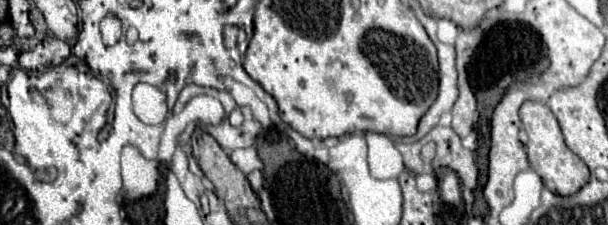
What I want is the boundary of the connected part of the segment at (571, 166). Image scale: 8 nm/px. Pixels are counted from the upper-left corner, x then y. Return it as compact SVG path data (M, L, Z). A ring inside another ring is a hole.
M526 100L520 106L520 120L522 120L522 126L524 126L526 134L528 134L528 144L526 144L526 148L528 148L528 162L534 168L534 172L542 178L544 186L548 190L552 190L554 194L560 194L560 196L570 196L570 194L578 192L588 182L590 170L566 146L566 142L562 138L562 132L560 132L560 126L558 126L558 120L552 114L552 110L544 102Z

